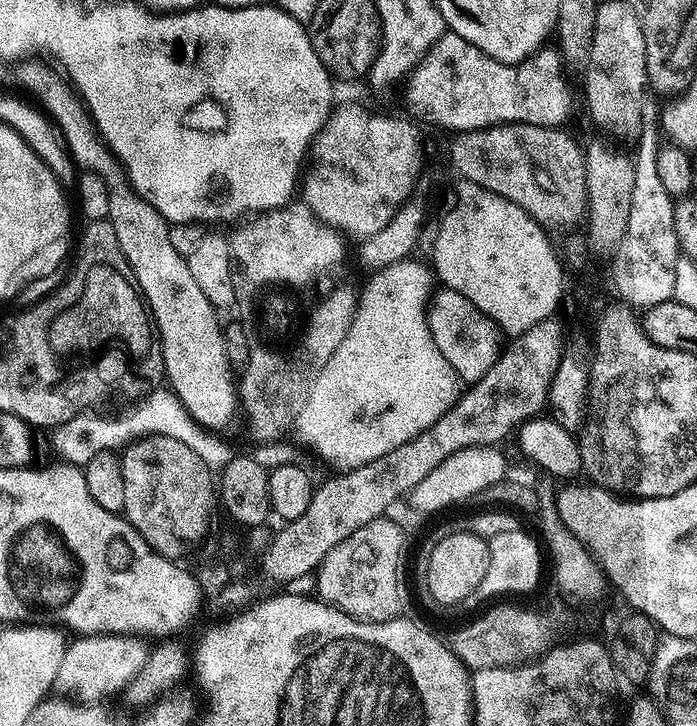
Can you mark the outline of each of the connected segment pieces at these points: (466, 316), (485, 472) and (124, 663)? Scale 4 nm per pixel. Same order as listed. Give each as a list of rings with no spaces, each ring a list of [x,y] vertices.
[[[443,286],[433,291],[427,310],[428,329],[434,346],[438,346],[442,358],[450,362],[450,366],[465,385],[469,386],[476,380],[482,379],[501,356],[502,333],[496,323],[486,314],[482,314],[482,310],[478,310],[478,306],[470,302],[470,298],[458,294],[452,288]]]
[[[478,445],[451,454],[411,490],[413,506],[420,512],[440,512],[443,508],[452,508],[455,504],[470,499],[471,496],[479,497],[490,486],[501,484],[509,472],[508,460],[500,450],[496,446]]]
[[[80,634],[75,639],[73,644],[71,641],[65,647],[62,666],[58,668],[54,688],[55,691],[60,691],[57,693],[71,694],[80,702],[100,702],[105,699],[103,696],[112,696],[124,687],[128,688],[146,666],[150,653],[150,645],[144,641],[147,639],[136,634]]]

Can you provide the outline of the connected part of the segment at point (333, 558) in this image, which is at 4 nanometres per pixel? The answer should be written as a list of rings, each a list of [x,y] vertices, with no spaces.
[[[389,518],[372,520],[339,542],[315,573],[319,599],[357,620],[381,624],[405,615],[408,576],[404,573],[404,532]]]

